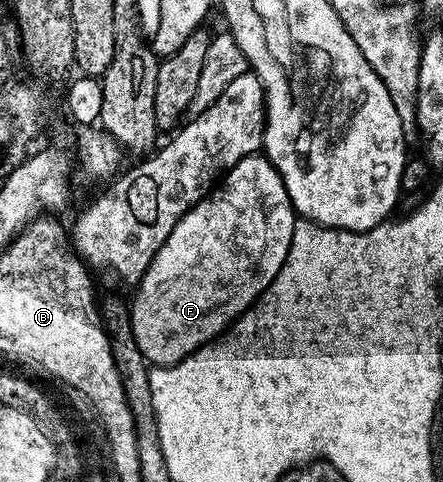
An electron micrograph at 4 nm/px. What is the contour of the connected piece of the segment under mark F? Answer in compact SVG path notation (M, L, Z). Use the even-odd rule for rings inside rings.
M261 153L249 154L225 171L220 184L200 199L180 219L176 228L172 228L168 240L164 240L160 252L156 252L152 264L146 269L138 299L134 306L132 302L129 307L130 326L134 330L134 337L144 340L147 363L152 366L173 366L219 337L238 315L249 310L284 264L295 221L296 211L284 180L269 158Z

